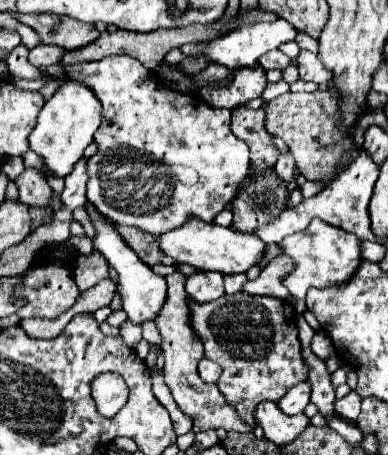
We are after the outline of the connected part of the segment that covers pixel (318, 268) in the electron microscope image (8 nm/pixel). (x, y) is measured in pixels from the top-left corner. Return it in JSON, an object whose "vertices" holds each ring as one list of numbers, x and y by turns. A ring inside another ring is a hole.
{"vertices":[[312,219,312,223,294,235,288,235,286,239,282,239,280,249,282,255,288,255,294,261,294,271,290,271,290,275,286,275,284,287,288,287,290,295,298,299,296,305,296,313,304,313,304,297,306,291,310,287,330,287,330,285,342,285,346,283,354,271,358,269,362,257,360,257,360,239,356,235,350,235,348,231,340,231,338,227,330,227,328,223,322,223,322,219]]}

